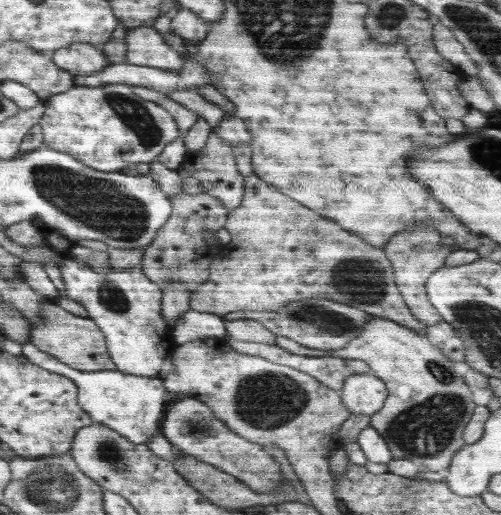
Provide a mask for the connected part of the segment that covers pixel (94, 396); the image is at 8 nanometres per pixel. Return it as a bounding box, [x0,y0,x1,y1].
[22,341,167,444]

